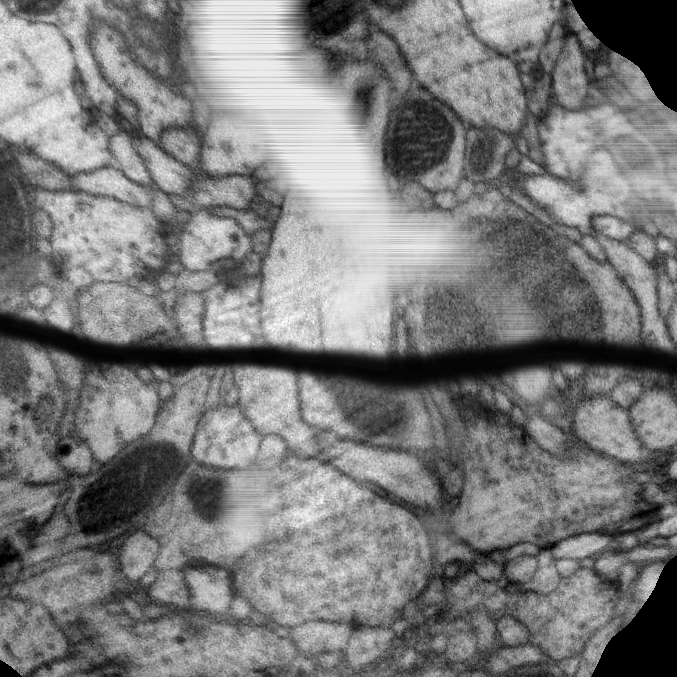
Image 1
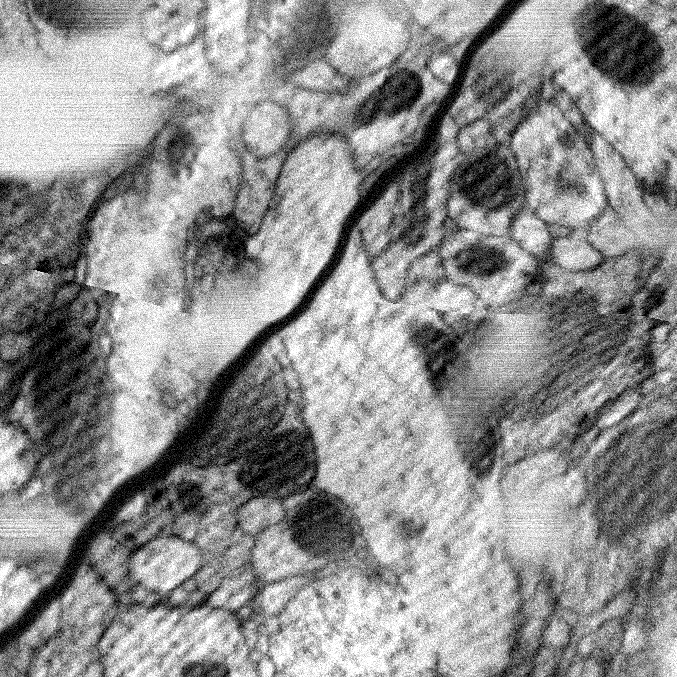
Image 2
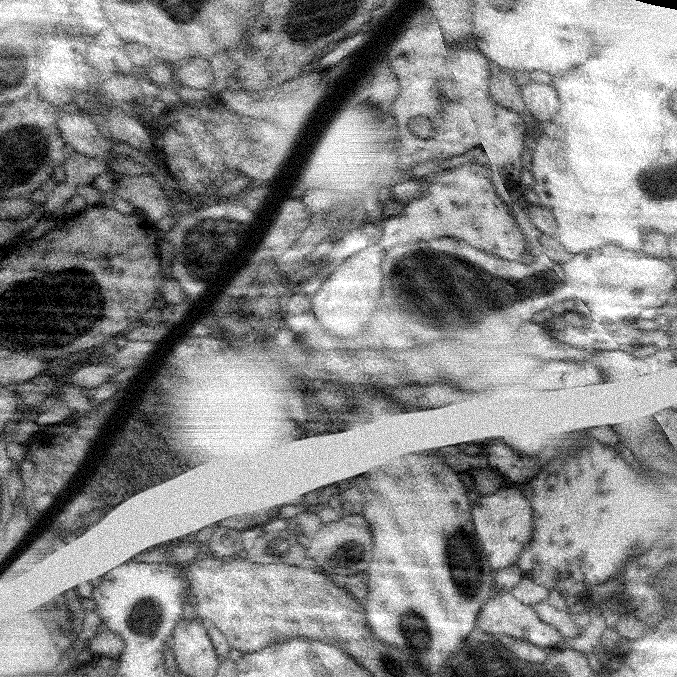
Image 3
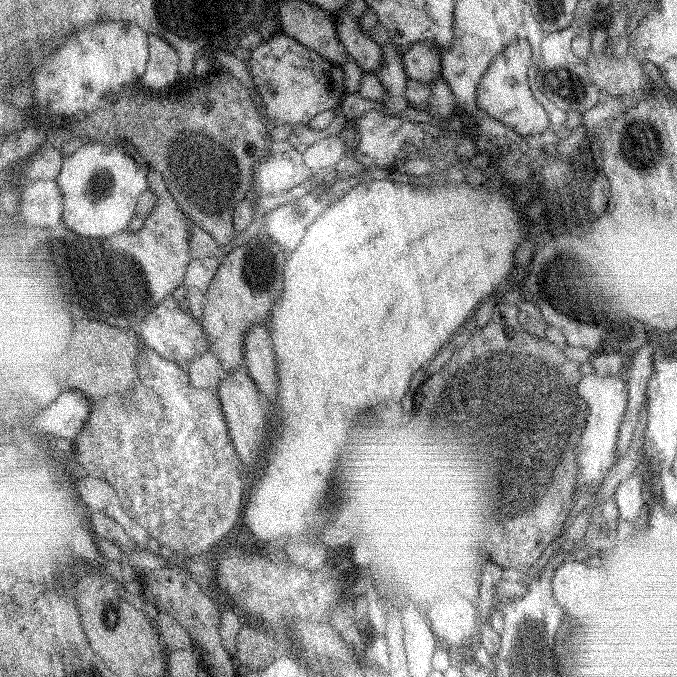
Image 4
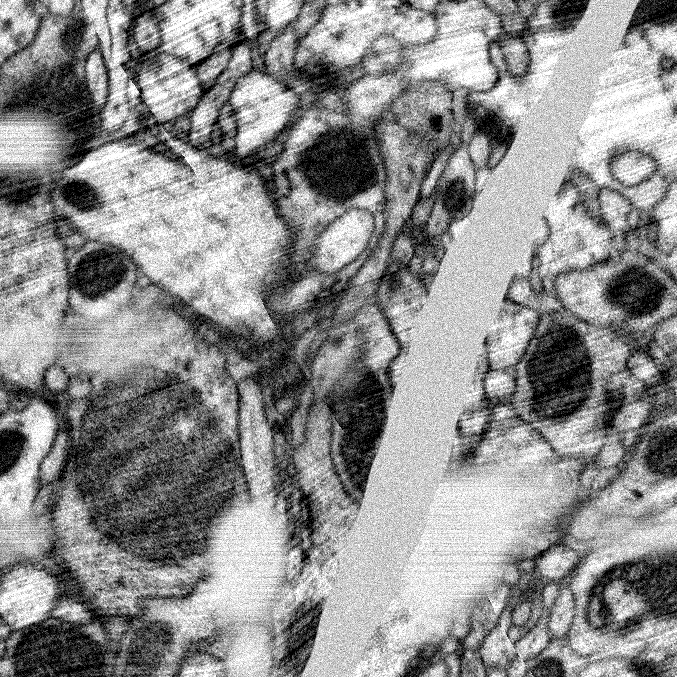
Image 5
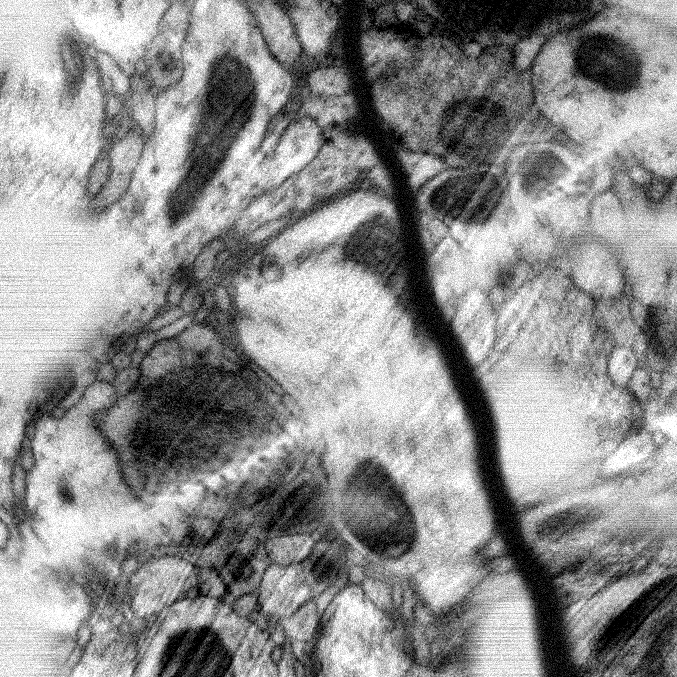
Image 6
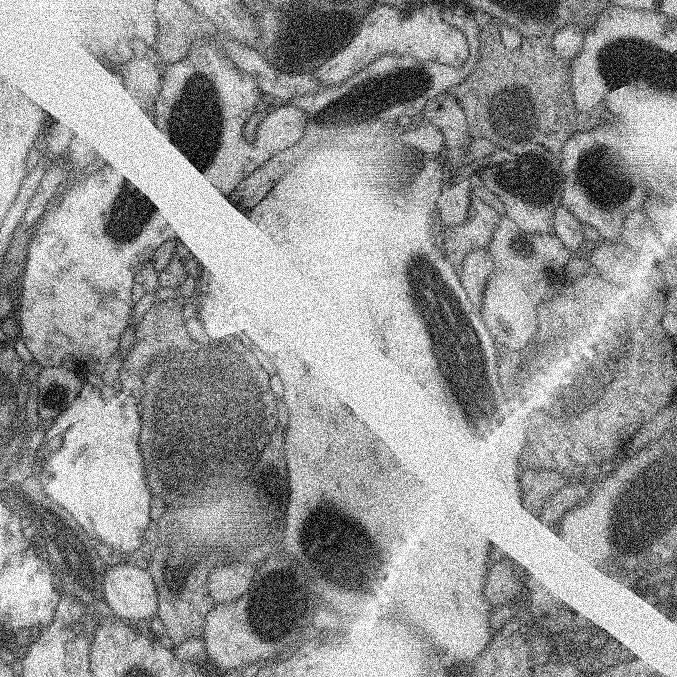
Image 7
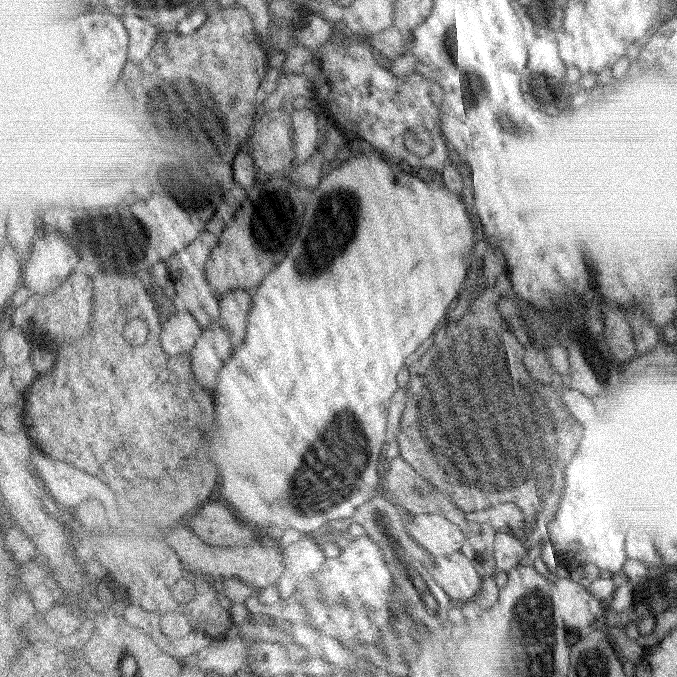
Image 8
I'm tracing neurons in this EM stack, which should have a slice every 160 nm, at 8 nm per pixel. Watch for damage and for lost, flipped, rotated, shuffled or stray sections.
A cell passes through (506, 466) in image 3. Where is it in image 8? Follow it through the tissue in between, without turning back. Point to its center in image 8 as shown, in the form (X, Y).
(412, 9)

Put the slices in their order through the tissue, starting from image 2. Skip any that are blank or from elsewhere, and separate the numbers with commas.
2, 7, 6, 8, 4, 1, 5, 3

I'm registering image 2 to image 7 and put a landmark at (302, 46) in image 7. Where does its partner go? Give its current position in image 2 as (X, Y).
(297, 32)

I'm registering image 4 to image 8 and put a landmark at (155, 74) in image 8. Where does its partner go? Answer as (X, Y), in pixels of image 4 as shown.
(161, 99)

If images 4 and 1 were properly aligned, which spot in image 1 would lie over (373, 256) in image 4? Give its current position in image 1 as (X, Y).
(310, 304)

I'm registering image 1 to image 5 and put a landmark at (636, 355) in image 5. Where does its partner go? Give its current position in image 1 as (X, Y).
(144, 548)

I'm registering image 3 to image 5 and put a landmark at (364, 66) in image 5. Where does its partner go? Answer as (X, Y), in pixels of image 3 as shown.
(552, 297)

